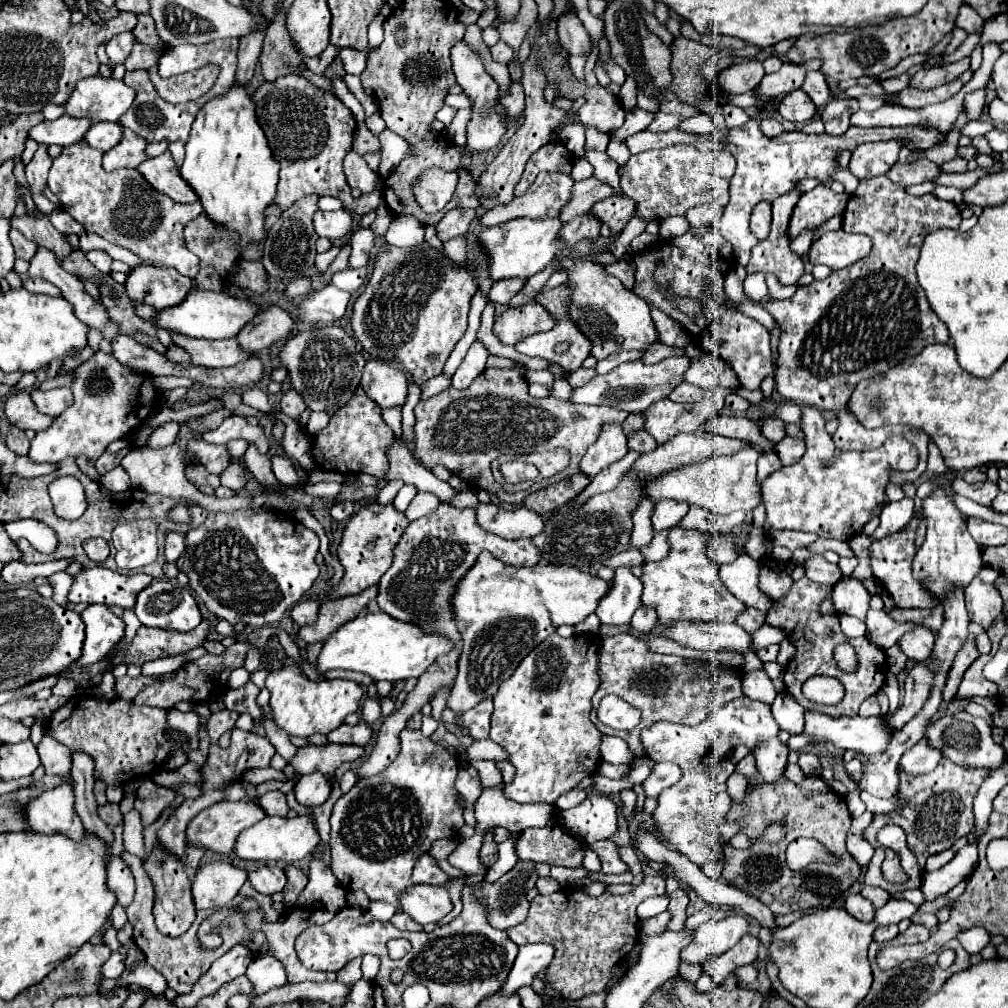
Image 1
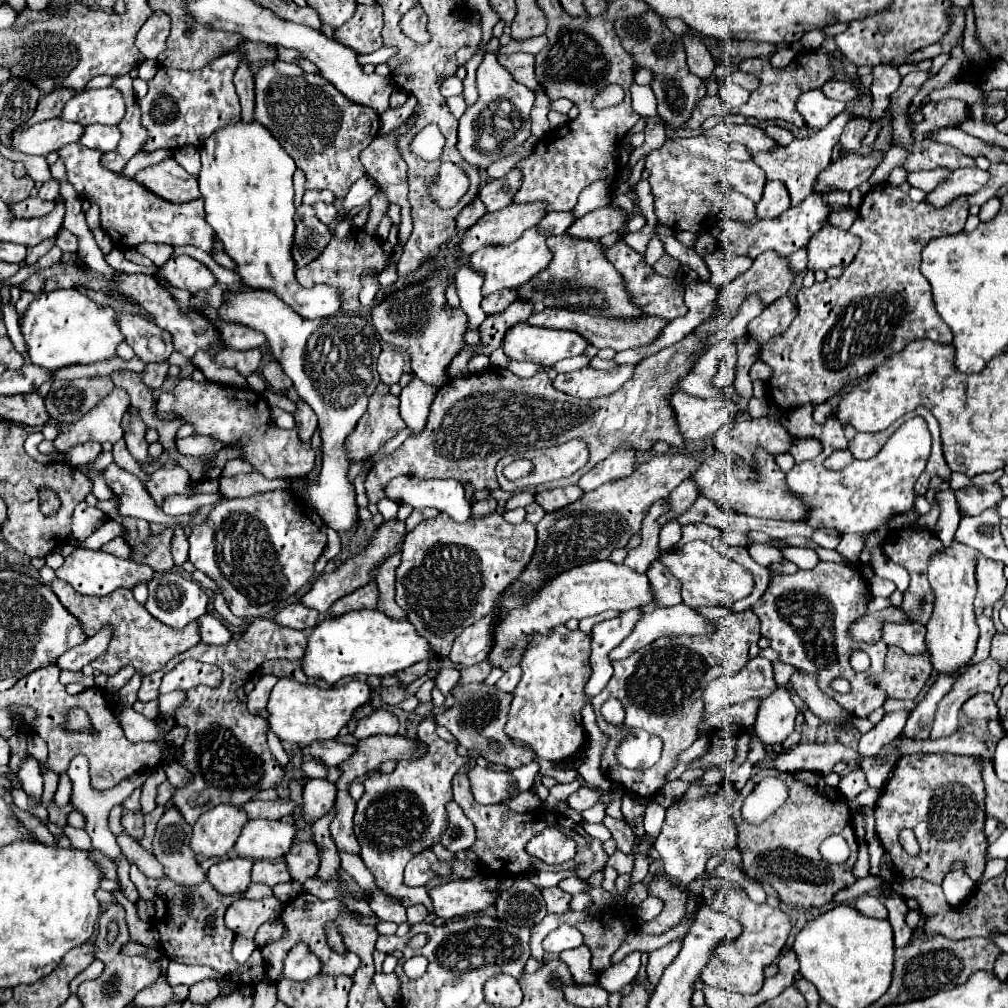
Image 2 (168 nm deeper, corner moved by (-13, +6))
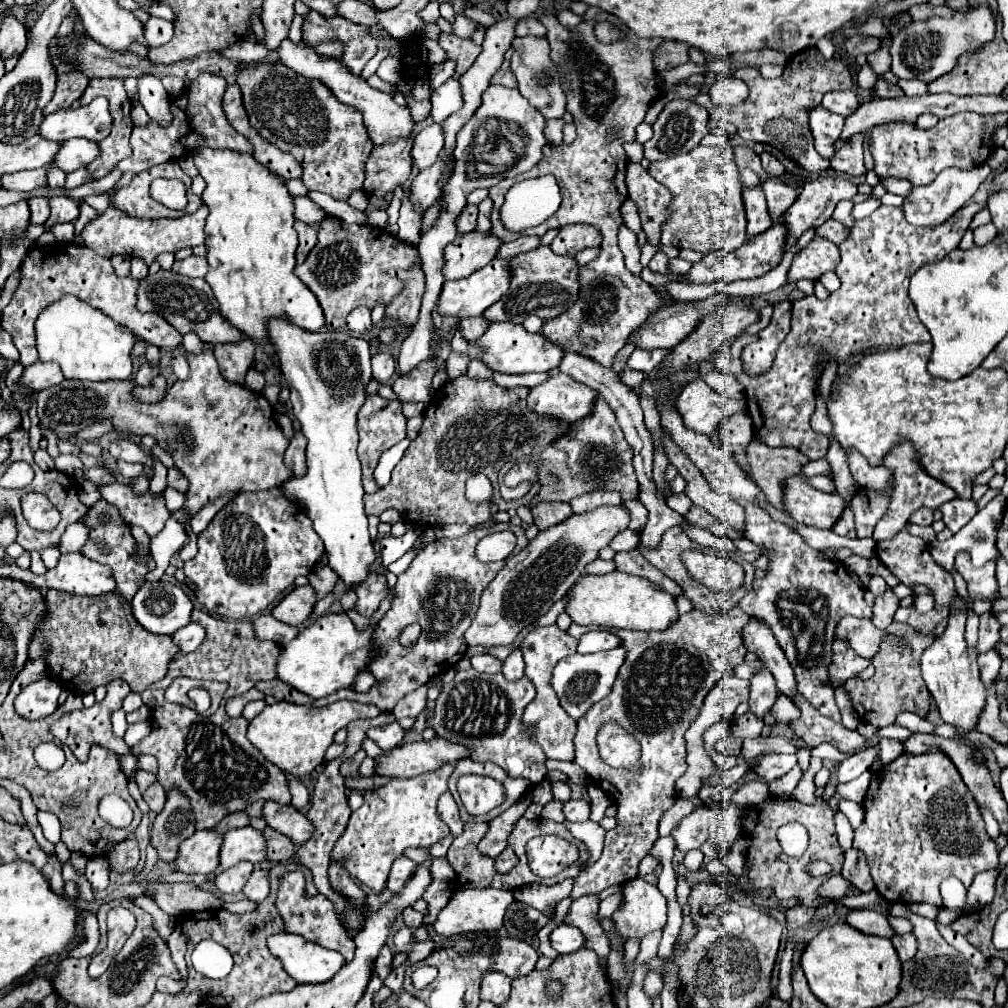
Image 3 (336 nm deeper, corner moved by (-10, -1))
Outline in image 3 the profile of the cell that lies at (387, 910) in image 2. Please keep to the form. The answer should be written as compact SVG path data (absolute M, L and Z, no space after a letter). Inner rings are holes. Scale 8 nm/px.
M402 926L402 928L394 934L394 944L396 944L398 952L408 952L408 950L412 950L410 942L412 942L412 930L410 930L408 926Z

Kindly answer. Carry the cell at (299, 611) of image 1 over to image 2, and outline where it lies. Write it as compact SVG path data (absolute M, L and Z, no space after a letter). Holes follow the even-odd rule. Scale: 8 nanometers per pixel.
M293 603L293 605L287 605L283 609L279 609L273 617L275 623L281 623L283 627L289 627L289 629L311 629L317 625L319 621L319 613L317 611L309 611L307 607L301 607L301 603Z

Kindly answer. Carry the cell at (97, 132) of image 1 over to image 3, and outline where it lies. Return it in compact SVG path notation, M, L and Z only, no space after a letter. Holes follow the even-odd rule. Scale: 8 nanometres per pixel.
M72 138L72 140L62 142L54 158L54 166L58 166L64 172L72 172L76 168L88 166L90 162L94 162L94 156L98 156L96 142L90 142L86 138Z

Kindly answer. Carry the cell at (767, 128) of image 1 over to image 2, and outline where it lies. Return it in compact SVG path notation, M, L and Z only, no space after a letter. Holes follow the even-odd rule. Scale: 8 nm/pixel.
M769 125L767 129L765 129L765 135L769 137L769 139L773 139L777 145L781 145L781 147L787 147L791 141L793 141L793 135L787 131L787 129L781 129L781 127L773 127L773 125Z

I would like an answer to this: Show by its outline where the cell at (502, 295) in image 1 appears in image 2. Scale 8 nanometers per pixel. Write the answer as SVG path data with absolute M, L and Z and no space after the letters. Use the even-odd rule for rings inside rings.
M515 289L487 295L487 297L481 301L481 309L485 311L485 315L495 315L495 313L505 311L505 309L513 303L513 291L515 291Z

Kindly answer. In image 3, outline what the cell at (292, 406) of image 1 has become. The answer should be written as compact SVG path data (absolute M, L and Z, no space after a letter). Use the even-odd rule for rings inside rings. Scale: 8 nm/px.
M296 430L294 438L290 440L290 446L284 454L284 462L294 472L294 476L306 474L306 436L300 430Z

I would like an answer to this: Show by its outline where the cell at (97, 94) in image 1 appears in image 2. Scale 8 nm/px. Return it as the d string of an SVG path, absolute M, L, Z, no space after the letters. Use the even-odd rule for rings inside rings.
M115 87L89 89L77 93L63 107L61 119L87 125L117 125L125 115L125 103Z

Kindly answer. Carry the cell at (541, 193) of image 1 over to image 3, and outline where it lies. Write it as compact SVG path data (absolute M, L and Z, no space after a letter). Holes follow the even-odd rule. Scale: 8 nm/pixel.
M476 230L470 234L458 234L454 242L450 242L444 248L444 260L446 266L442 268L446 280L458 280L466 278L472 272L484 268L488 262L492 262L498 254L498 248L504 242L498 236L478 234Z

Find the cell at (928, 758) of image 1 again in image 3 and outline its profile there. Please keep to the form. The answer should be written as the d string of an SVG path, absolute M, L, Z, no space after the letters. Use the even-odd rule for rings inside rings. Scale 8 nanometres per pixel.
M990 650L990 652L978 656L980 678L982 678L982 682L984 682L986 688L994 686L994 682L996 682L996 678L998 678L998 672L1000 672L1000 662L1002 662L1002 660L1000 660L1000 656L998 656L994 650Z

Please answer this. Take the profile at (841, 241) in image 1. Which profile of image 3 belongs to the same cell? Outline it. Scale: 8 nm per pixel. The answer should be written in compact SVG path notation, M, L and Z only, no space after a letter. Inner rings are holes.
M814 236L814 240L794 256L794 262L788 270L788 280L798 282L802 278L818 280L822 274L836 270L840 262L840 250L834 242Z

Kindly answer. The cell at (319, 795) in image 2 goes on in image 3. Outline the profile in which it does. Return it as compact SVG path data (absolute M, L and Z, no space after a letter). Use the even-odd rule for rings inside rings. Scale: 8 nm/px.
M272 800L264 804L264 820L270 824L270 828L290 836L298 846L314 832L314 824L306 818L304 812L296 810L294 806L280 806Z

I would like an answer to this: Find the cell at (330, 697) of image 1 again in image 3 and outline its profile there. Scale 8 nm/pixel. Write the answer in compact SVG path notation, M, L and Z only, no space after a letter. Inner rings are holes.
M340 700L324 708L316 706L300 706L300 704L290 704L290 702L276 702L272 706L266 706L252 722L248 728L248 740L262 750L270 762L280 766L284 772L292 776L304 776L312 772L318 764L324 762L324 754L328 746L334 742L334 734L340 728L346 728L348 722L356 718L374 718L378 716L380 710L376 706L360 704L356 700Z

